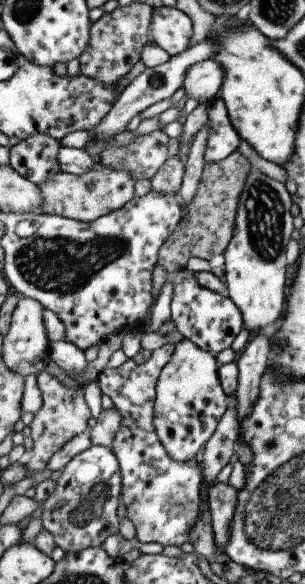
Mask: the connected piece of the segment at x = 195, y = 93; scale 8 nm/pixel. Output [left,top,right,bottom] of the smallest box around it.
[182,58,224,105]

